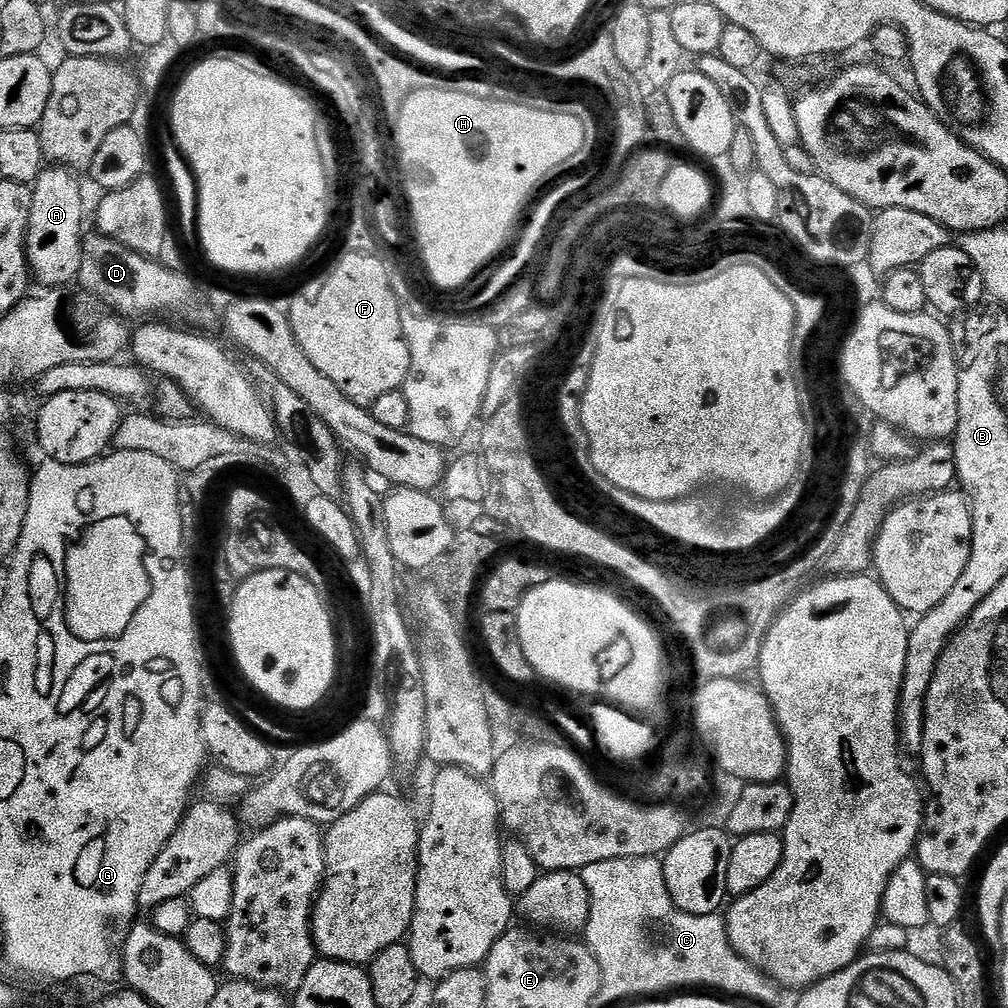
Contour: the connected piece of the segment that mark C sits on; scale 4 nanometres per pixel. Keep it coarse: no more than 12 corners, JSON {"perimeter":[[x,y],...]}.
{"perimeter":[[643,856],[582,869],[602,1002],[777,985],[723,915],[678,910]]}

